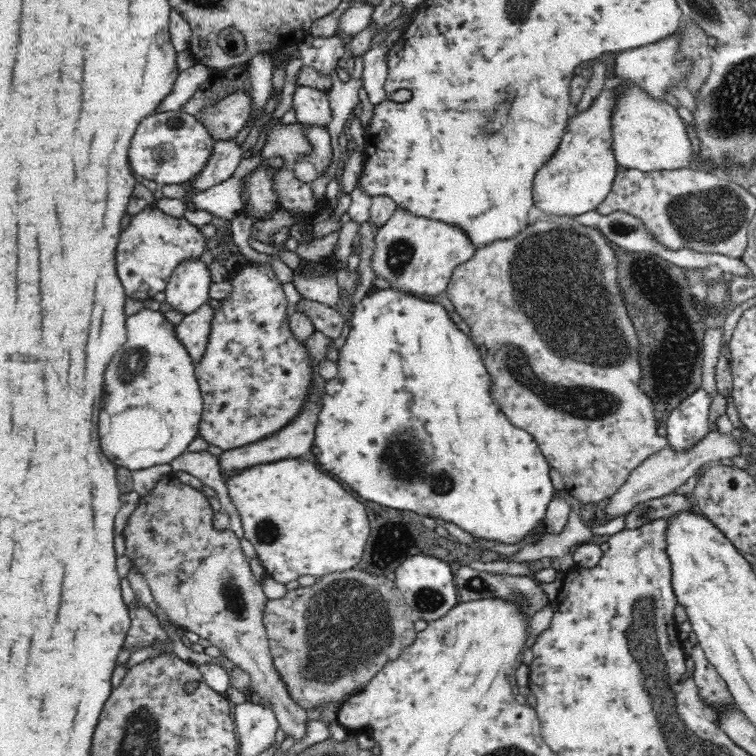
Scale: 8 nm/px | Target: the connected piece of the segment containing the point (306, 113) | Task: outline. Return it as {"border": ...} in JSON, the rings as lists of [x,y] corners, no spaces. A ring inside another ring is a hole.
{"border":[[[297,86],[292,94],[292,106],[298,123],[327,126],[330,122],[330,105],[326,92],[310,86]]]}

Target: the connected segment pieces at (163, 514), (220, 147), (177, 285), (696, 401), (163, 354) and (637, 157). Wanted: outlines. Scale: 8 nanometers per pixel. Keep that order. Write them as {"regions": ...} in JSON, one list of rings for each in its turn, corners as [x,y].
{"regions":[[[[164,475],[150,494],[141,497],[139,505],[129,516],[123,531],[126,555],[133,561],[149,584],[154,602],[175,625],[198,634],[217,646],[234,664],[244,669],[251,678],[252,691],[267,701],[277,716],[280,729],[294,742],[306,736],[308,715],[304,707],[294,702],[282,682],[281,675],[274,668],[273,658],[263,623],[267,596],[260,584],[260,578],[252,572],[249,558],[242,551],[240,538],[230,530],[218,531],[212,525],[214,511],[202,491],[184,484],[172,475]]],[[[233,140],[215,142],[210,158],[200,174],[195,175],[194,182],[188,183],[194,190],[208,190],[229,179],[243,158],[242,141]]],[[[186,260],[180,263],[174,269],[174,274],[170,278],[167,288],[164,290],[166,300],[164,307],[177,311],[186,316],[199,310],[209,298],[210,287],[210,272],[208,272],[208,265],[200,260]]],[[[702,387],[683,399],[667,421],[667,438],[672,448],[690,448],[708,431],[711,397]]],[[[145,307],[133,316],[126,319],[127,342],[118,350],[118,354],[114,354],[114,358],[110,360],[110,366],[106,368],[106,394],[102,396],[102,410],[100,410],[100,424],[98,424],[98,432],[100,432],[100,442],[102,442],[102,450],[104,454],[110,458],[116,467],[124,467],[132,472],[142,470],[150,466],[158,464],[170,464],[174,457],[180,456],[186,446],[196,438],[198,434],[198,424],[200,424],[200,416],[202,416],[202,396],[200,396],[199,384],[196,382],[196,366],[194,366],[193,358],[190,358],[189,352],[186,351],[184,344],[177,338],[176,326],[164,319],[162,311],[153,312]]],[[[630,85],[618,97],[612,114],[613,153],[620,166],[637,168],[642,172],[690,166],[692,144],[688,140],[686,126],[676,109],[664,98],[662,102],[654,102],[654,97],[646,98],[646,94],[638,90],[638,85]]]]}

